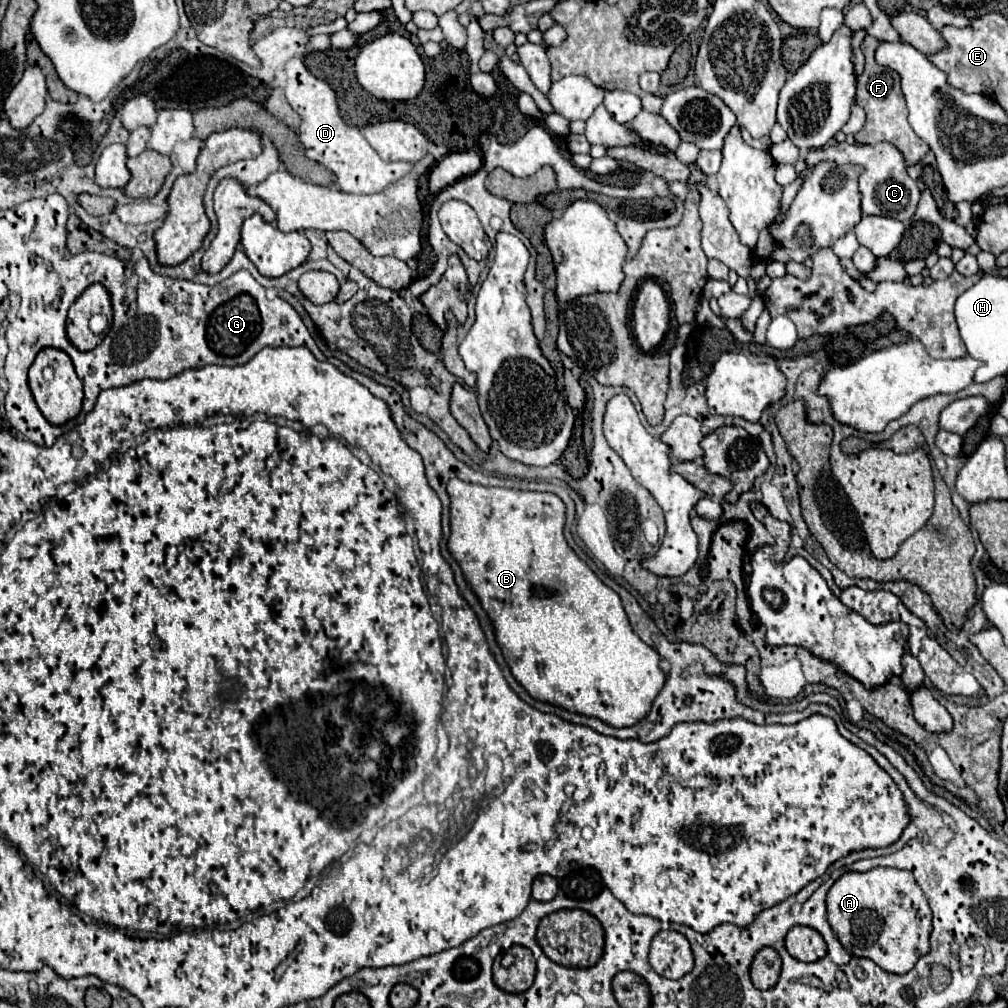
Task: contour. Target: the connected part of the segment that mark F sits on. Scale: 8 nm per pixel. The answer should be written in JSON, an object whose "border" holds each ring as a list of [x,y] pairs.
{"border":[[[866,36],[860,50],[864,52],[866,64],[864,64],[864,72],[858,76],[858,94],[856,94],[856,104],[862,106],[866,110],[866,124],[864,128],[856,134],[856,142],[858,144],[876,144],[876,142],[890,142],[894,144],[906,158],[906,164],[912,166],[918,160],[922,160],[926,156],[926,152],[930,148],[926,148],[926,142],[916,136],[916,132],[910,128],[908,124],[908,112],[906,112],[906,100],[902,96],[900,90],[900,76],[898,72],[876,64],[874,52],[878,48],[880,40],[874,36]]]}

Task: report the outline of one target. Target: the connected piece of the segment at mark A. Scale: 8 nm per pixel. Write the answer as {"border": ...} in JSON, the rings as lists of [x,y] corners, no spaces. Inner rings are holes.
{"border":[[[872,868],[868,872],[846,872],[842,874],[828,892],[828,922],[838,934],[842,946],[852,956],[862,956],[874,960],[882,970],[892,974],[906,974],[914,968],[916,960],[930,952],[930,932],[932,932],[932,910],[908,870],[898,868]]]}

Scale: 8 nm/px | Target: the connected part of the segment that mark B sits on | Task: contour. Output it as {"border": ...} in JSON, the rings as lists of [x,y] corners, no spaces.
{"border":[[[460,478],[450,480],[448,484],[448,494],[450,494],[450,540],[448,540],[448,550],[452,552],[452,556],[458,560],[466,580],[470,582],[472,590],[476,592],[476,596],[480,598],[484,610],[488,612],[488,616],[492,618],[492,624],[496,628],[496,640],[502,648],[502,654],[506,658],[506,664],[510,666],[514,678],[526,688],[526,692],[534,698],[534,700],[542,700],[554,706],[562,706],[568,712],[574,714],[584,714],[584,716],[594,716],[602,722],[606,722],[608,726],[614,728],[626,728],[626,726],[634,726],[636,722],[640,722],[642,718],[646,718],[650,714],[652,702],[654,698],[660,694],[660,690],[666,684],[666,672],[660,668],[660,654],[648,646],[646,642],[642,642],[638,638],[638,634],[632,630],[628,616],[624,612],[622,600],[620,596],[608,588],[590,568],[584,560],[580,560],[576,556],[576,552],[568,546],[566,538],[564,538],[564,522],[566,522],[566,506],[564,502],[550,492],[528,492],[528,490],[510,490],[510,488],[488,488],[488,486],[480,486],[480,484],[472,484],[472,482],[464,482]]]}

